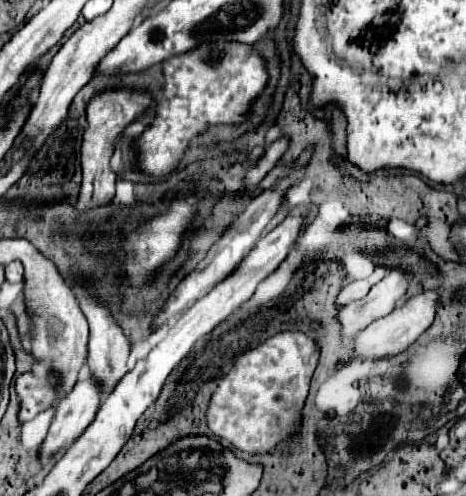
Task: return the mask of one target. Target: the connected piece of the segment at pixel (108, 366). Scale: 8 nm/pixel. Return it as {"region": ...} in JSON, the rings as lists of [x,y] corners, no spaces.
{"region":[[[75,284],[75,294],[81,302],[81,310],[89,322],[89,358],[87,358],[87,366],[89,366],[89,374],[91,378],[95,378],[95,382],[99,384],[101,390],[101,398],[105,398],[107,394],[111,394],[113,386],[129,372],[127,368],[127,358],[129,358],[129,340],[123,336],[121,328],[113,322],[113,318],[109,316],[109,310],[105,306],[101,306],[85,288],[83,284]]]}

